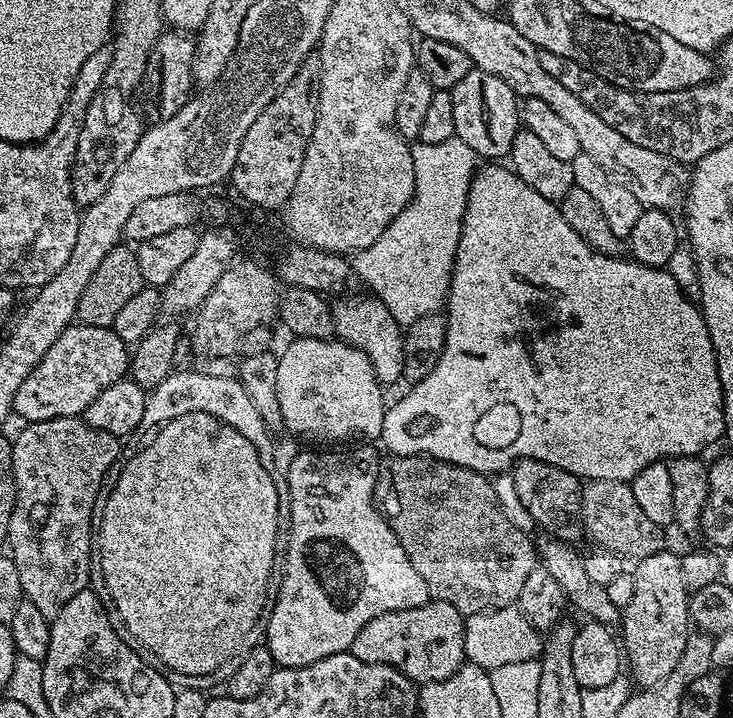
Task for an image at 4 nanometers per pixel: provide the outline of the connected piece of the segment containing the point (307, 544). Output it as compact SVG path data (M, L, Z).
M352 446L349 452L300 452L288 464L288 492L286 488L286 532L288 528L288 557L283 557L282 568L284 564L284 577L280 580L280 589L275 589L274 599L270 604L270 611L266 616L266 624L268 620L268 640L266 646L270 650L270 654L274 658L274 662L281 668L301 668L302 666L310 666L314 662L322 662L322 658L330 658L339 652L347 652L351 649L354 638L358 634L358 630L362 630L362 626L366 626L366 622L370 622L370 618L378 618L378 614L386 614L390 610L406 610L407 608L420 608L428 603L430 597L428 595L428 587L426 582L422 582L422 578L418 575L418 570L414 570L414 565L410 563L410 558L406 558L406 550L402 550L402 542L398 542L398 538L394 534L394 530L388 525L388 521L384 519L384 513L380 511L376 502L376 480L380 476L382 467L382 456L375 452L372 446Z

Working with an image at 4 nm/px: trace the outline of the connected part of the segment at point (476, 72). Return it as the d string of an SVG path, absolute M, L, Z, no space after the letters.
M475 66L450 91L454 104L455 139L466 142L477 157L488 159L485 161L503 161L512 148L514 134L522 127L516 92L510 90L502 78L494 78L494 74L486 74L486 70Z

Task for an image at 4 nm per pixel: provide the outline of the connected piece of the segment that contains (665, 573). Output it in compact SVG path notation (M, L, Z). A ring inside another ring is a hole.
M661 550L650 554L645 560L635 565L634 598L622 610L622 652L628 655L628 664L632 667L630 676L640 688L655 688L663 682L678 666L678 658L682 658L682 650L686 650L686 642L690 635L688 618L688 597L690 589L682 582L682 562L677 553Z

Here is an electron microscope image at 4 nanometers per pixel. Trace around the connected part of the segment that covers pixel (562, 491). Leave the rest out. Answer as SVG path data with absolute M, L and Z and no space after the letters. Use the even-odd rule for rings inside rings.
M518 460L512 465L514 487L522 506L530 510L530 518L537 529L545 528L549 537L564 540L573 546L585 539L584 523L582 522L581 477L570 474L558 466L550 466L550 462L541 460Z

